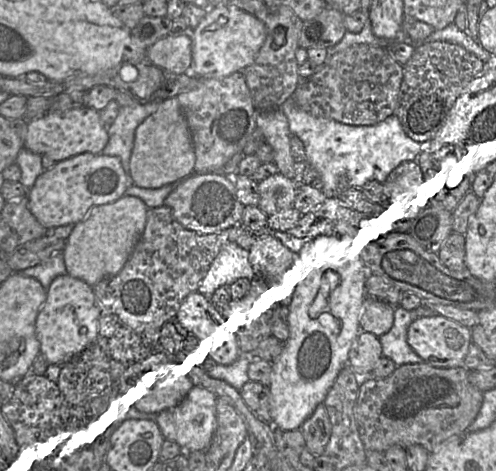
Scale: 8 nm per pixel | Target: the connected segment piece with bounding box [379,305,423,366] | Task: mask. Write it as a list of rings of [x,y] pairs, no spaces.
[[[402,306],[394,307],[394,321],[390,330],[381,336],[382,356],[394,361],[396,366],[423,362],[407,343],[407,332],[410,324],[416,319],[414,310],[406,310]]]

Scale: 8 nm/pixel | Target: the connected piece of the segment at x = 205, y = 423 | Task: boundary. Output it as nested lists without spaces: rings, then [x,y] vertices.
[[[192,382],[185,397],[174,407],[160,411],[154,416],[163,438],[175,441],[182,451],[206,450],[217,427],[217,396],[209,389]]]

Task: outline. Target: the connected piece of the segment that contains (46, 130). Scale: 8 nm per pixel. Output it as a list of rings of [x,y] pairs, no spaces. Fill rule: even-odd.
[[[81,107],[46,113],[41,118],[29,121],[24,148],[41,156],[46,155],[57,163],[83,153],[101,154],[108,139],[108,129],[102,125],[99,112]]]

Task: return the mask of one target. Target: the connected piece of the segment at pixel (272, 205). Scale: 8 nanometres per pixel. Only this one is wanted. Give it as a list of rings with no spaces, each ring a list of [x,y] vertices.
[[[276,175],[258,184],[261,199],[259,209],[268,217],[294,208],[299,192],[296,183],[284,175]]]

